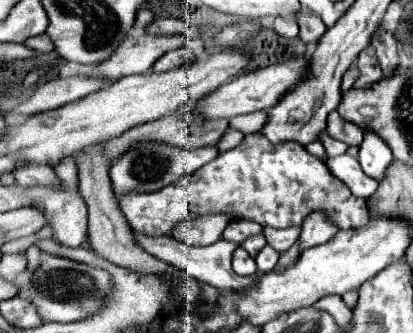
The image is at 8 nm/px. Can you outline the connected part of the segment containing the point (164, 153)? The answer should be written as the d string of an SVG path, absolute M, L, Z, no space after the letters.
M155 142L137 144L111 166L109 176L111 176L113 192L117 196L129 194L129 192L139 192L139 194L141 192L157 192L157 190L181 180L183 176L199 170L201 166L205 166L207 162L211 162L217 156L219 156L217 146L205 146L205 148L197 148L197 150L183 150L183 148L155 144Z

